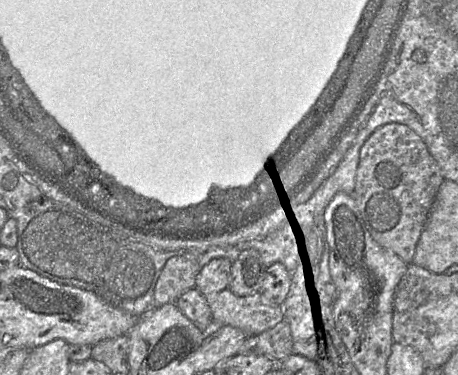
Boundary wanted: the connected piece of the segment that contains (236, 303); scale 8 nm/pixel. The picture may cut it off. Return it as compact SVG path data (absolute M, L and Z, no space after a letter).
M225 289L207 296L211 320L230 325L245 335L260 334L284 321L280 306L271 306L260 294L244 297Z

